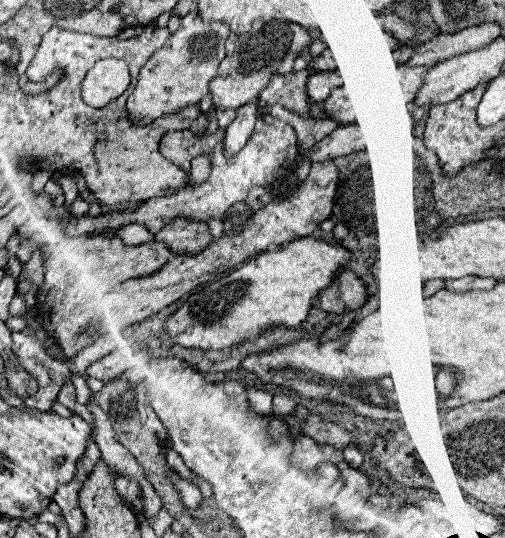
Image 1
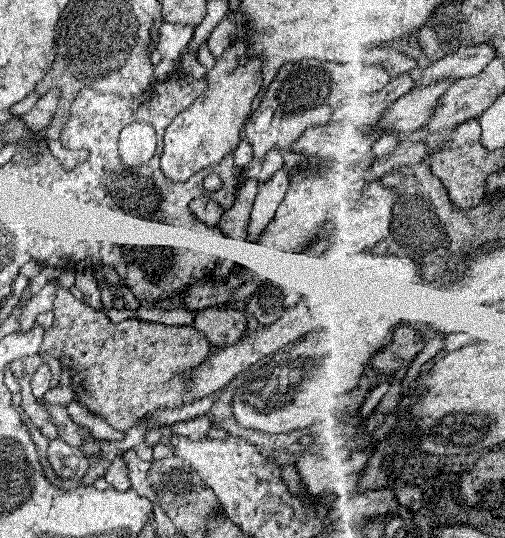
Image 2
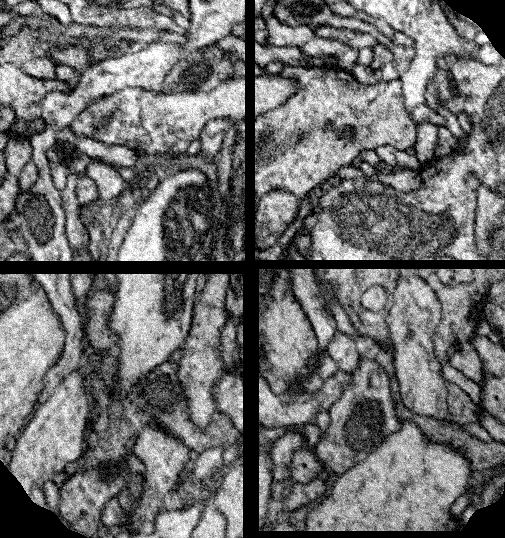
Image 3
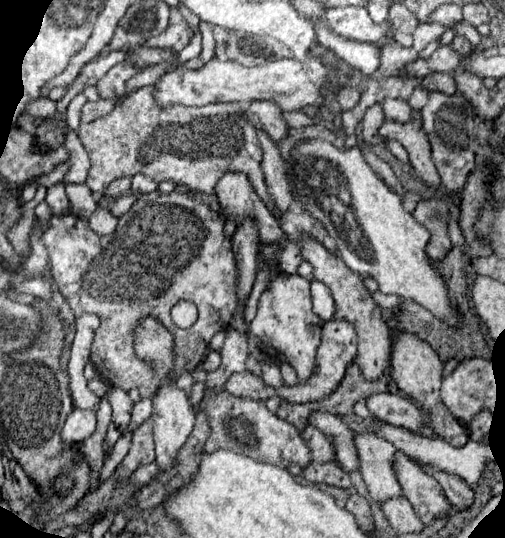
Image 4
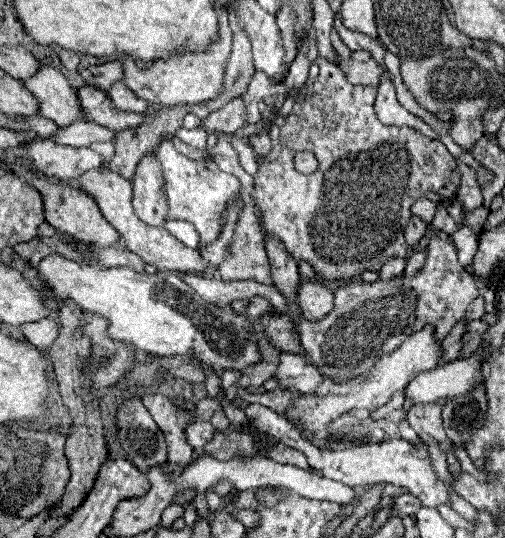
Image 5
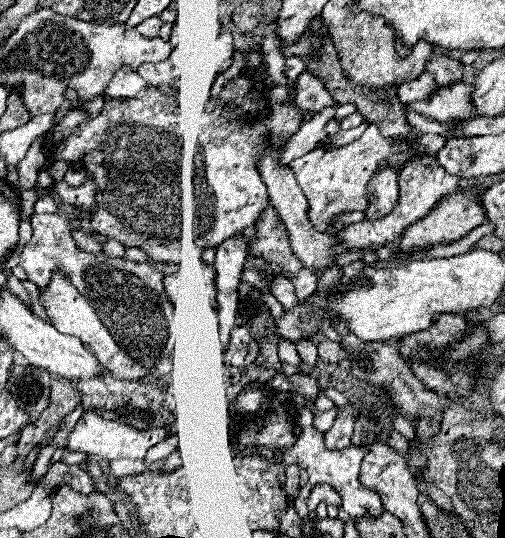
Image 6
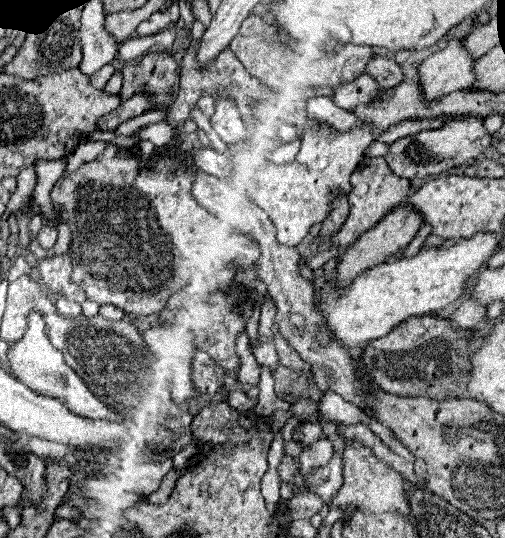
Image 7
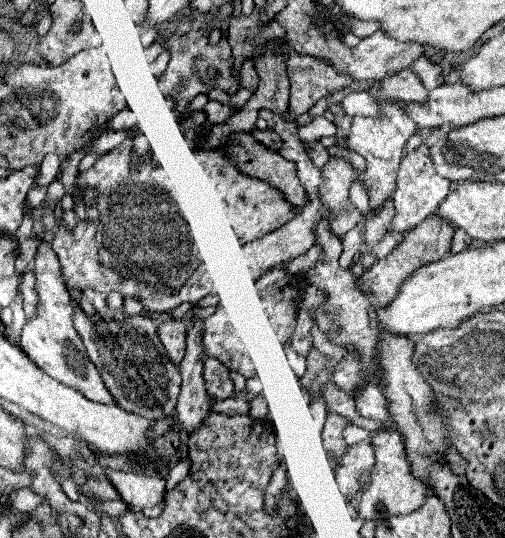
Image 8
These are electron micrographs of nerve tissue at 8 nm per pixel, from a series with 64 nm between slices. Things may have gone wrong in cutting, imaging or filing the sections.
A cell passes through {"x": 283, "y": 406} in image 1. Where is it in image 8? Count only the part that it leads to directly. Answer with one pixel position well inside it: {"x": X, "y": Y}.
{"x": 353, "y": 434}

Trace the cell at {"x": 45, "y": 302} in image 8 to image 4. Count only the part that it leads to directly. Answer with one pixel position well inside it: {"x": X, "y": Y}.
{"x": 288, "y": 82}

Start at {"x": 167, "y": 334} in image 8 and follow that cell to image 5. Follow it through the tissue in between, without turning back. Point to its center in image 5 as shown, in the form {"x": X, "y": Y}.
{"x": 315, "y": 299}

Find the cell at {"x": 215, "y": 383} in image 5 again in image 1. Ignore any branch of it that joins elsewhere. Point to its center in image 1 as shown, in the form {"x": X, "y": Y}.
{"x": 260, "y": 400}

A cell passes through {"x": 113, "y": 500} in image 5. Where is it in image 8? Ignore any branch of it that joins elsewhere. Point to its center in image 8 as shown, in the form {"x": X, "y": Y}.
{"x": 393, "y": 491}

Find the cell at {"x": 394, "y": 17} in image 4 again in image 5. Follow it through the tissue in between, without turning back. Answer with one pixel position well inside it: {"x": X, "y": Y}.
{"x": 224, "y": 532}

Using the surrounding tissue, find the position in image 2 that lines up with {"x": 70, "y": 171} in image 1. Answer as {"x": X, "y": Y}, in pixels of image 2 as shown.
{"x": 98, "y": 266}

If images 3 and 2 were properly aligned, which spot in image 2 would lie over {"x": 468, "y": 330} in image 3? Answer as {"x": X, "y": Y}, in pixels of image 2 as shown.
{"x": 167, "y": 85}

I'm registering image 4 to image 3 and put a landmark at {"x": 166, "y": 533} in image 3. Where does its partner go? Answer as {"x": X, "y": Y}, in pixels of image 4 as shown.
{"x": 445, "y": 452}

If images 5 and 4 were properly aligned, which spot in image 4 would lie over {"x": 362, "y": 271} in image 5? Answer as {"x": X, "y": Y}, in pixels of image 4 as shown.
{"x": 178, "y": 191}

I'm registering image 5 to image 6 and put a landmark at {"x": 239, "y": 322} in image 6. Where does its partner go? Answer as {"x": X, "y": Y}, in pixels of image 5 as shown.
{"x": 286, "y": 344}

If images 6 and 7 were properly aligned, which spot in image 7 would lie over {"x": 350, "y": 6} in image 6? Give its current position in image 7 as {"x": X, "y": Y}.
{"x": 259, "y": 41}

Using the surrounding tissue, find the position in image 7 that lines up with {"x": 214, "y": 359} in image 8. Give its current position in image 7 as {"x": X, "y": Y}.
{"x": 205, "y": 351}

